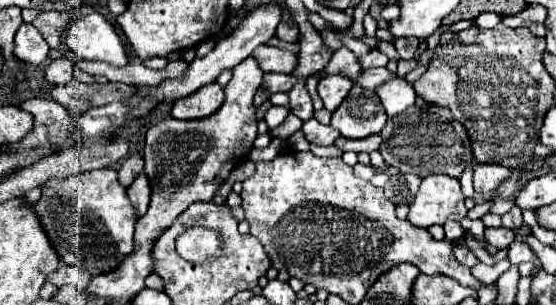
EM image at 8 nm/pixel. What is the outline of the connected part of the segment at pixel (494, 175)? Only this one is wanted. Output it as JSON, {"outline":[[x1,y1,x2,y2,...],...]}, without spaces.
{"outline":[[476,164,474,166,474,190,480,194,490,194,508,176,510,176,510,168,506,168,506,166]]}

